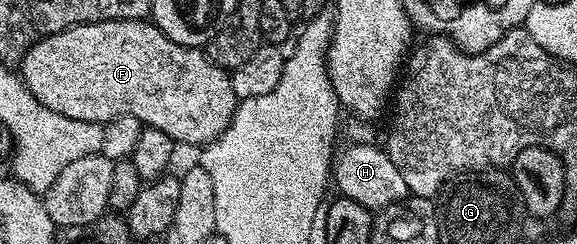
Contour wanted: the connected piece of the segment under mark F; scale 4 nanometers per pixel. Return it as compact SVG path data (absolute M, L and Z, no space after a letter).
M138 17L81 23L44 37L26 50L20 64L20 78L45 107L56 113L103 125L116 117L131 115L145 126L168 133L178 145L205 145L219 139L230 128L240 102L227 68L218 66L205 50L180 45L153 22Z

